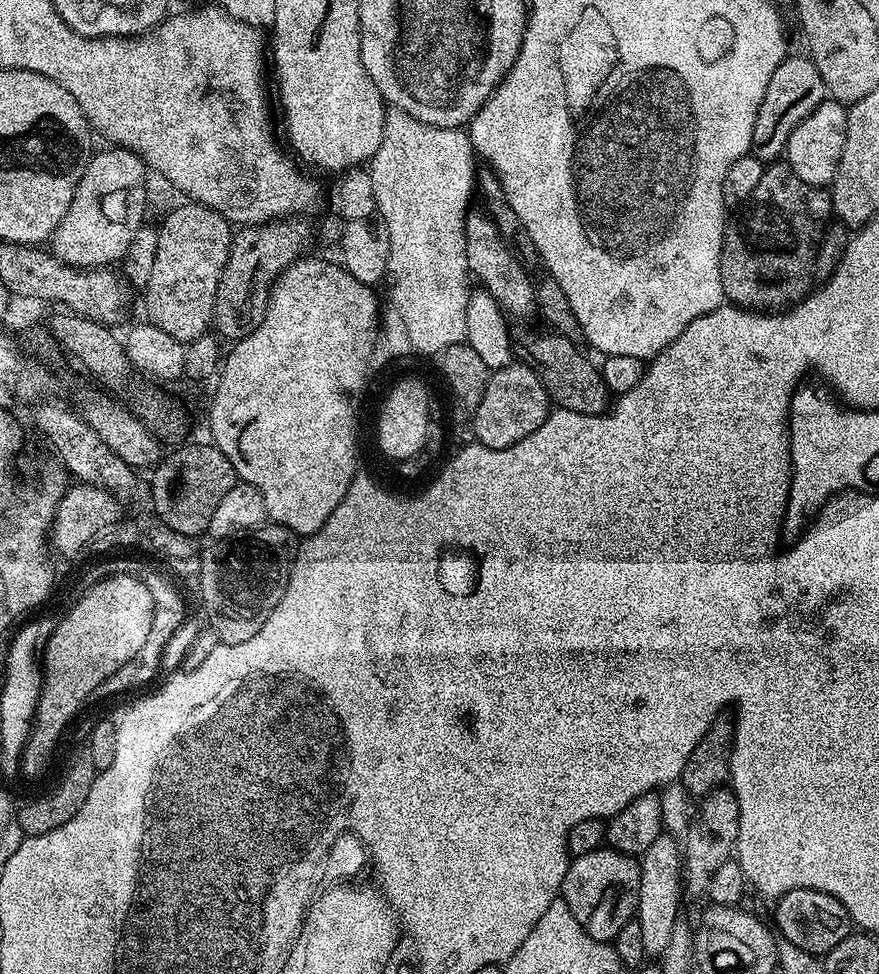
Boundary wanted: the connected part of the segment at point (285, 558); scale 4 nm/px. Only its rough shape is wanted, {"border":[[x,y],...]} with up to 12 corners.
{"border":[[265,522],[199,553],[219,643],[254,638],[286,594],[298,537]]}

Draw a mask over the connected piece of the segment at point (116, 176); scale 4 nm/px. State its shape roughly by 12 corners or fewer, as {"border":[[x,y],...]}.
{"border":[[97,151],[50,241],[75,268],[127,257],[149,169]]}

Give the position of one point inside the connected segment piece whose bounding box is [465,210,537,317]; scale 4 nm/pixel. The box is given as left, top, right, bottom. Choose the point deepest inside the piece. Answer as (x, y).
(487, 254)

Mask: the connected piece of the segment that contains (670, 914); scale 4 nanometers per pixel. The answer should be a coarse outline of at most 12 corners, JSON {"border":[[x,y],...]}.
{"border":[[661,833],[639,859],[635,917],[663,955],[680,916],[682,848]]}

